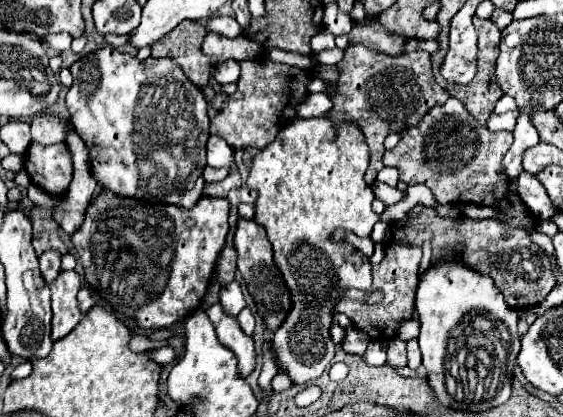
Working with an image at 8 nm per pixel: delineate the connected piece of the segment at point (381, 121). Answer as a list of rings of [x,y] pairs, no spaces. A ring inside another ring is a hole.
[[[349,45],[345,57],[337,63],[339,81],[325,83],[329,89],[329,99],[333,107],[325,117],[335,123],[355,123],[365,135],[369,145],[371,161],[365,173],[365,183],[371,185],[377,173],[383,169],[383,141],[389,133],[401,133],[407,127],[419,125],[419,121],[429,113],[433,105],[443,105],[449,99],[449,93],[443,91],[433,77],[431,57],[427,51],[415,51],[411,55],[387,55],[371,51],[365,45]]]

